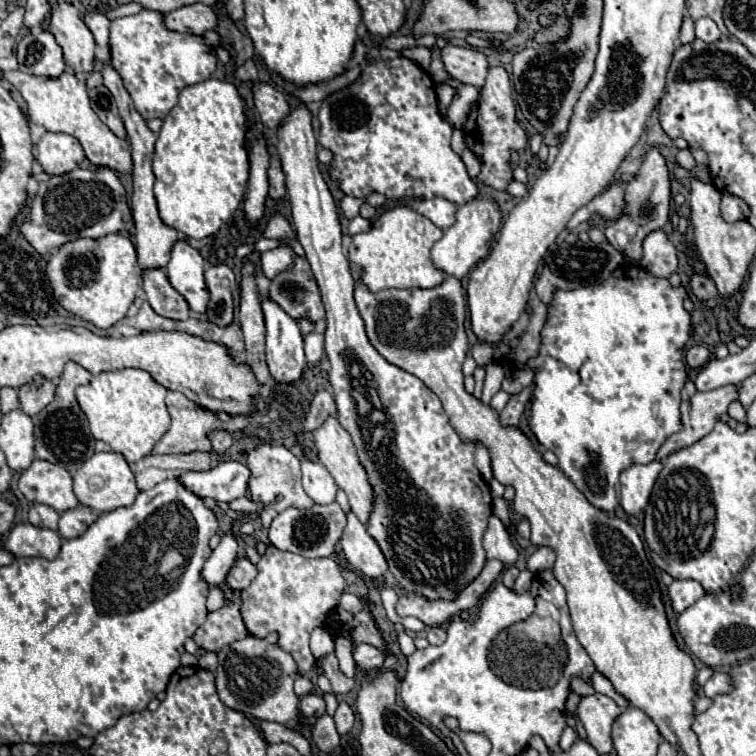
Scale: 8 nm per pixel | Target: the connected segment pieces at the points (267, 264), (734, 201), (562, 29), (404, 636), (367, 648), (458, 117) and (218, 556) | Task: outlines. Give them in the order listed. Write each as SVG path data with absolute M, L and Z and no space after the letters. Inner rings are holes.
M278 247L274 251L266 251L262 253L262 271L268 279L276 277L276 273L290 269L294 261L294 253L290 247Z
M724 193L722 195L722 217L728 223L748 219L750 217L750 207L740 197L730 195L730 193Z
M564 17L564 21L556 21L556 25L552 25L550 29L538 31L538 33L534 35L534 41L536 41L536 43L542 43L542 45L548 45L548 43L564 41L568 35L570 35L570 23L568 23L566 17Z
M400 629L400 631L398 631L398 643L400 643L400 649L402 649L402 653L404 653L406 657L408 657L408 655L412 655L412 653L416 651L412 635L410 635L408 631L404 631L404 629Z
M370 643L354 645L352 655L354 655L354 663L356 663L356 675L366 675L374 669L380 669L380 665L386 659L384 651L380 651L378 647L374 647Z
M458 85L456 87L456 95L454 95L452 103L446 109L446 115L448 115L450 123L456 129L460 129L464 125L470 109L472 109L472 105L474 105L474 101L478 97L480 97L480 91L476 87L472 87L472 85Z
M228 529L204 565L202 577L208 581L208 585L222 585L224 583L226 573L236 563L236 553L238 553L238 541L236 541L232 529Z

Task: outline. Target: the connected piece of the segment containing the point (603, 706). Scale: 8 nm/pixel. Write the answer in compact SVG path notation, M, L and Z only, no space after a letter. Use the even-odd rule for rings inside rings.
M594 693L586 695L580 699L576 707L578 719L584 723L588 743L604 755L612 753L612 737L610 737L610 727L612 721L622 713L622 709L606 695Z

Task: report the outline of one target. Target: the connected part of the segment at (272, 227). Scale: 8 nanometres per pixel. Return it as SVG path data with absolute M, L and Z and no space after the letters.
M274 215L270 221L268 221L268 225L266 225L266 229L264 229L264 237L268 237L268 239L282 239L282 237L296 237L294 235L294 231L292 231L292 227L290 227L290 223L282 217L282 215Z

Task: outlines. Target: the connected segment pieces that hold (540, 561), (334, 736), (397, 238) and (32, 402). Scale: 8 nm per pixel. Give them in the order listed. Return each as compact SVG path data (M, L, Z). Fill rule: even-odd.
M538 547L532 553L532 557L528 559L528 567L530 567L532 573L540 573L540 571L552 569L552 565L554 565L554 553L548 547Z
M324 715L318 719L318 723L312 729L312 739L322 751L332 751L340 743L340 735L336 731L334 719L330 715Z
M400 205L390 211L384 211L372 225L370 231L358 233L352 237L350 261L358 269L360 281L368 285L370 291L382 289L412 289L412 287L436 287L444 281L444 273L432 265L430 247L442 237L428 217L416 213L412 207Z
M36 377L34 383L28 383L18 389L20 409L30 417L38 415L54 399L54 391L56 385L52 381L46 381L44 377Z

